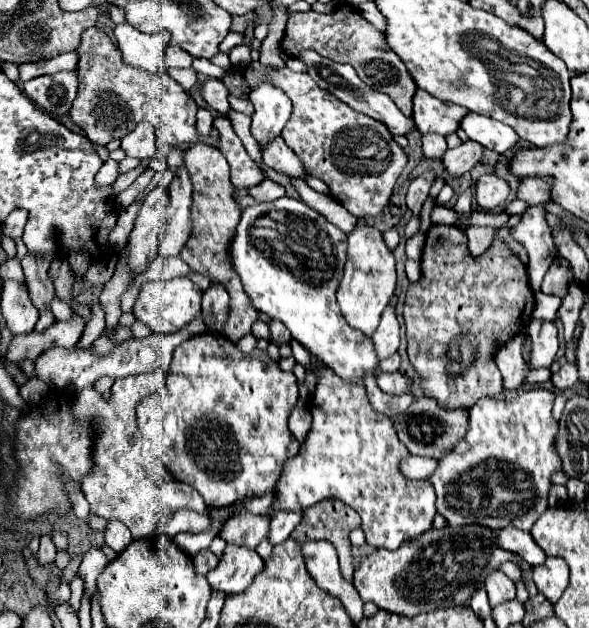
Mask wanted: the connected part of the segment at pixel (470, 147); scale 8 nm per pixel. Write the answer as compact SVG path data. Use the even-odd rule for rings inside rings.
M472 141L462 143L456 149L448 149L442 155L442 163L448 169L448 179L456 179L456 177L464 177L482 157L482 145L474 145Z

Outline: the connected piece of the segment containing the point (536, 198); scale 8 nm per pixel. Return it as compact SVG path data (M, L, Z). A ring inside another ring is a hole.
M522 179L516 197L526 201L528 207L536 207L536 205L542 205L542 203L546 203L550 199L548 191L550 191L548 181L542 181L542 179Z

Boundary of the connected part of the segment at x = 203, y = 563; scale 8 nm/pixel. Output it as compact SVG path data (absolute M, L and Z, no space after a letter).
M206 549L204 553L198 553L198 557L194 557L192 561L194 561L194 569L198 575L206 575L210 569L218 565L218 557L210 549Z

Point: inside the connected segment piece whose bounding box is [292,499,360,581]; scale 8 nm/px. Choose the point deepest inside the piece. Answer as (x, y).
(331, 520)

